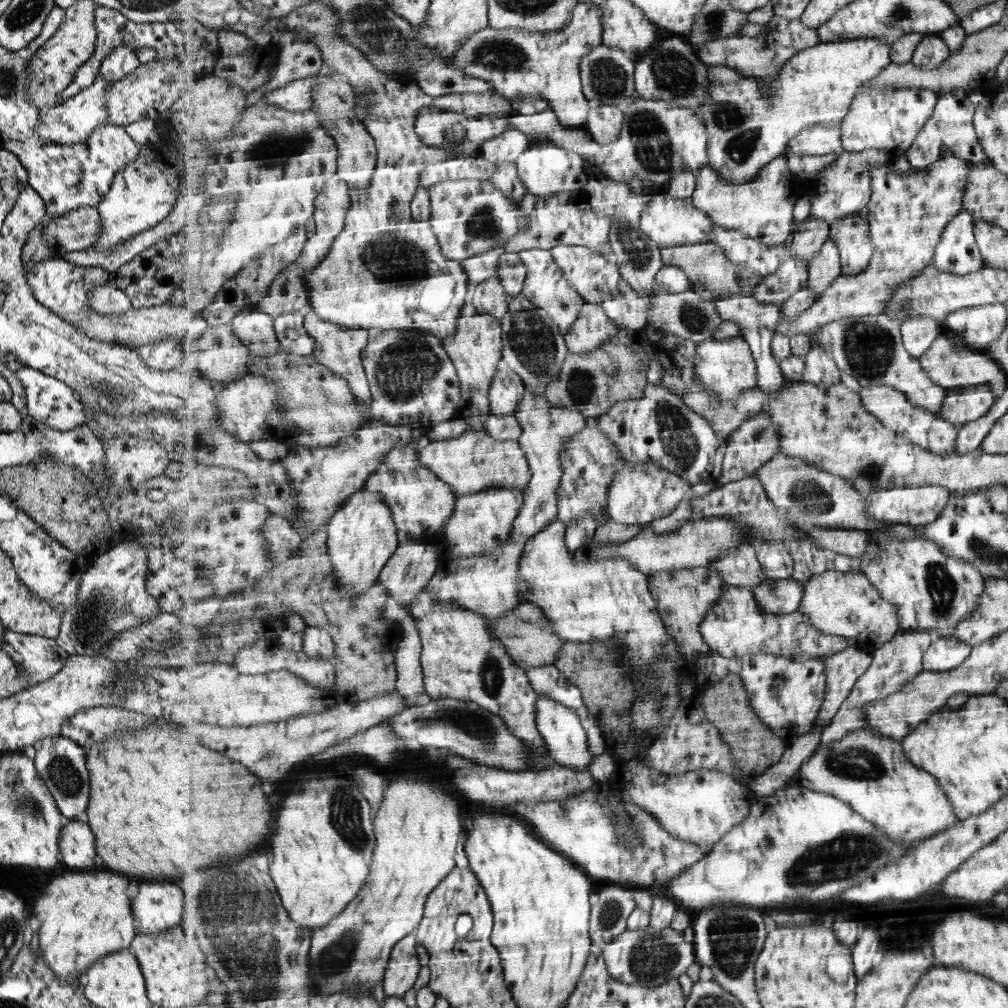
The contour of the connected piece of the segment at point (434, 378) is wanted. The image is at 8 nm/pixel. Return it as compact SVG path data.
M403 329L382 331L382 333L379 334L375 340L373 340L373 342L370 342L363 351L363 364L365 365L366 375L368 376L368 381L372 392L372 417L374 420L381 421L383 424L391 426L430 429L433 428L433 426L438 426L442 422L455 418L456 412L459 410L462 402L460 376L458 375L456 365L451 360L451 357L448 355L448 352L444 347L443 340L438 336L431 334L429 336L425 336L425 334L423 334L423 342L421 342L421 340L419 340L419 330Z

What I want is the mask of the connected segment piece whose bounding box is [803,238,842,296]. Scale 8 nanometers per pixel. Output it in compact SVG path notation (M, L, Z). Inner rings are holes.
M833 239L827 240L809 265L809 280L803 289L811 289L820 296L842 275L842 260L839 247Z

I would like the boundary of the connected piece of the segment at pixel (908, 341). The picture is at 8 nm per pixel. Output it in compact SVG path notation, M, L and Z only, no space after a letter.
M931 317L907 319L902 324L905 348L911 356L921 358L941 334L942 322Z

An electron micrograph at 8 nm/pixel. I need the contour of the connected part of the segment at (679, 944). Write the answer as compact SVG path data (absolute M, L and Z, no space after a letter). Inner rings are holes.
M652 927L647 930L627 930L616 936L609 944L603 947L603 957L609 974L613 978L624 982L625 984L637 984L639 986L661 986L667 984L673 979L678 979L687 972L687 968L693 963L698 963L695 952L695 944L687 942L683 938L683 933L667 928L667 930L655 930Z

